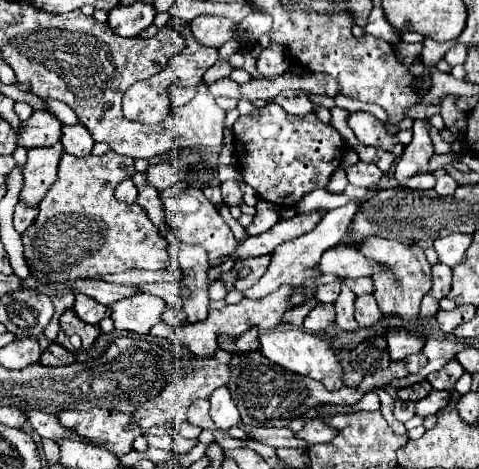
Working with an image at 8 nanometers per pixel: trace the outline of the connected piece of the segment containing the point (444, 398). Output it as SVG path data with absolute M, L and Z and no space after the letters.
M432 391L428 397L416 401L416 415L422 415L422 417L434 415L446 409L450 399L452 399L452 391Z

